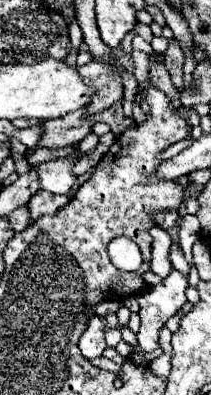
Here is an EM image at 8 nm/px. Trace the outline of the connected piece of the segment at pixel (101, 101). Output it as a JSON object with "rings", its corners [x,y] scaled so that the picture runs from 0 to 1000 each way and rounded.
{"rings":[[[374,132],[365,182],[384,187],[384,197],[412,218],[441,218],[460,228],[431,243],[431,258],[412,263],[412,284],[469,289],[583,248],[583,213],[573,213],[583,172],[526,172],[517,162],[422,157],[422,152],[431,152],[431,142],[412,132]]]}

